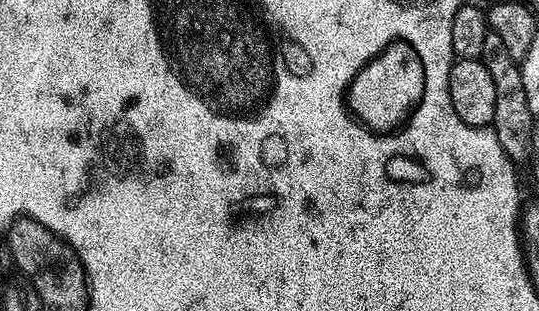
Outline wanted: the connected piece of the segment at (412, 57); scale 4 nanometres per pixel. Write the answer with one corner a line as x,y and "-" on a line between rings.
393,42
351,81
345,102
352,115
367,129
390,132
404,125
411,111
422,103
426,83
423,59
417,56
408,42

